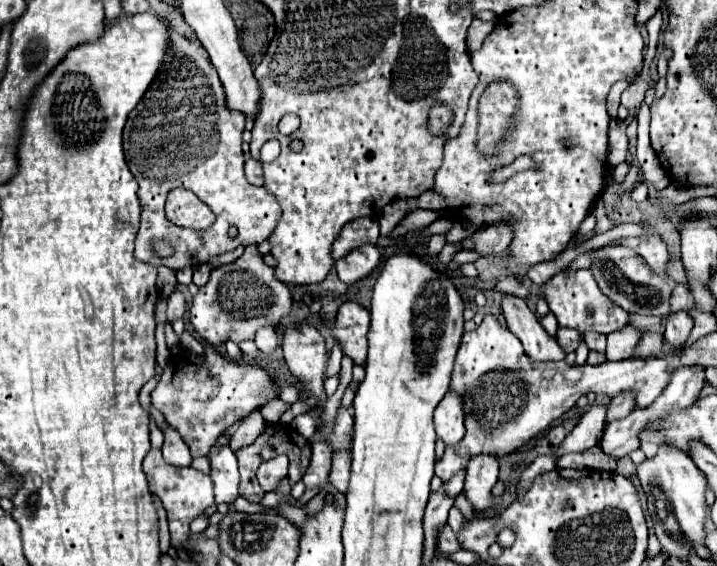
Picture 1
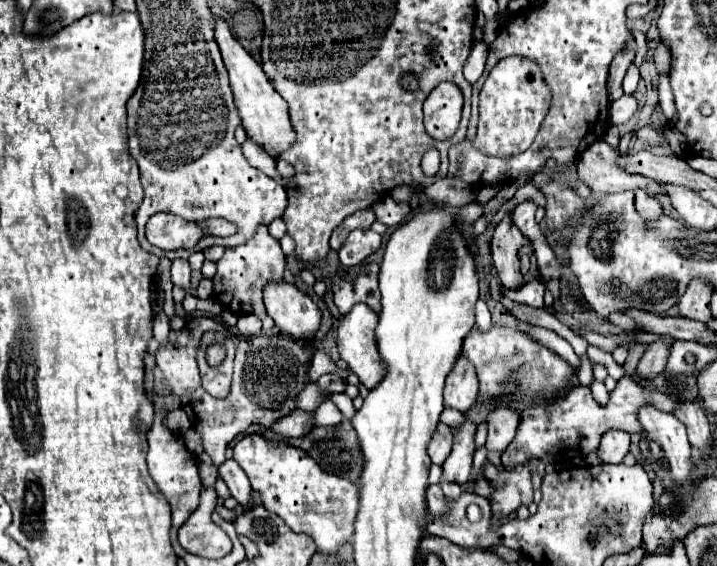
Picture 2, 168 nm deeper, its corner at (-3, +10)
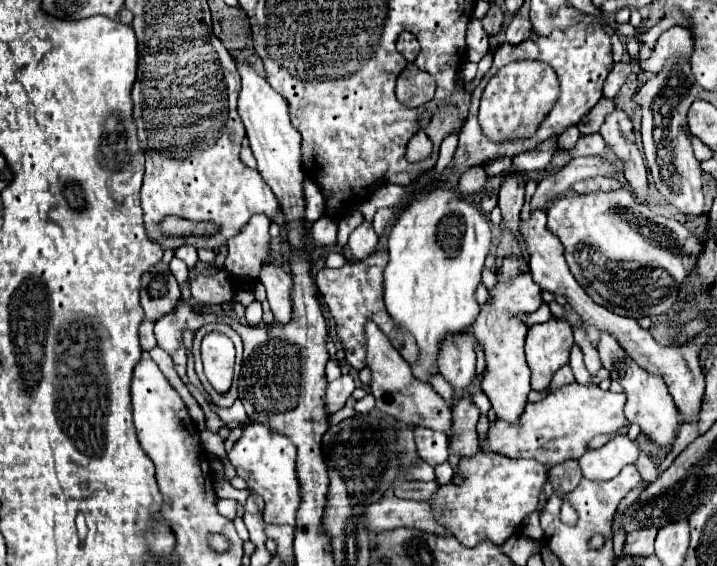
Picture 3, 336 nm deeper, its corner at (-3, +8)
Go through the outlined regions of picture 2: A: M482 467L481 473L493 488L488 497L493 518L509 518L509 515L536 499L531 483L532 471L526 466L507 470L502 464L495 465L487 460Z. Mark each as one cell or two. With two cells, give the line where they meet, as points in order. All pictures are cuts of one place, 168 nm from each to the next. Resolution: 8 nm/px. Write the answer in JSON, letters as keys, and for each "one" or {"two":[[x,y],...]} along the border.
{"A":"one"}

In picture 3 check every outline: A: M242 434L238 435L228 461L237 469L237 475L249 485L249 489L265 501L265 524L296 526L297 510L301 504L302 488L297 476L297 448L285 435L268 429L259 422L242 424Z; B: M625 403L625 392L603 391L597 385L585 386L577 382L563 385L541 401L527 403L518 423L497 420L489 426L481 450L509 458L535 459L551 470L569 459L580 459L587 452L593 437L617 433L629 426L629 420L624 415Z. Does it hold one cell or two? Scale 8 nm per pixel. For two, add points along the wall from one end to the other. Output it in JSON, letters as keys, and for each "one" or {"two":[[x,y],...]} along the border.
{"A":"one","B":"one"}

